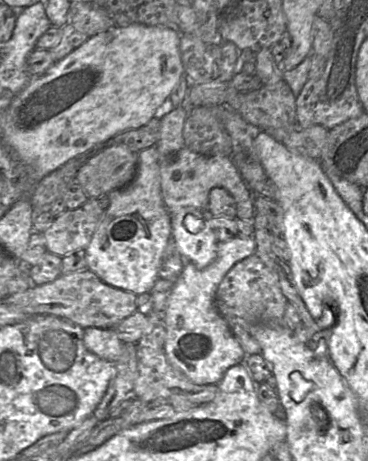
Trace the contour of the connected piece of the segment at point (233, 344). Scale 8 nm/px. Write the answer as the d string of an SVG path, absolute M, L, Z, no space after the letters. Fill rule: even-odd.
M253 236L234 237L226 242L218 242L215 260L204 269L198 269L193 263L187 262L168 293L164 310L166 329L164 352L169 363L197 385L218 384L229 368L245 361L245 352L242 346L217 308L217 290L226 273L236 263L254 254L255 248L256 242Z

